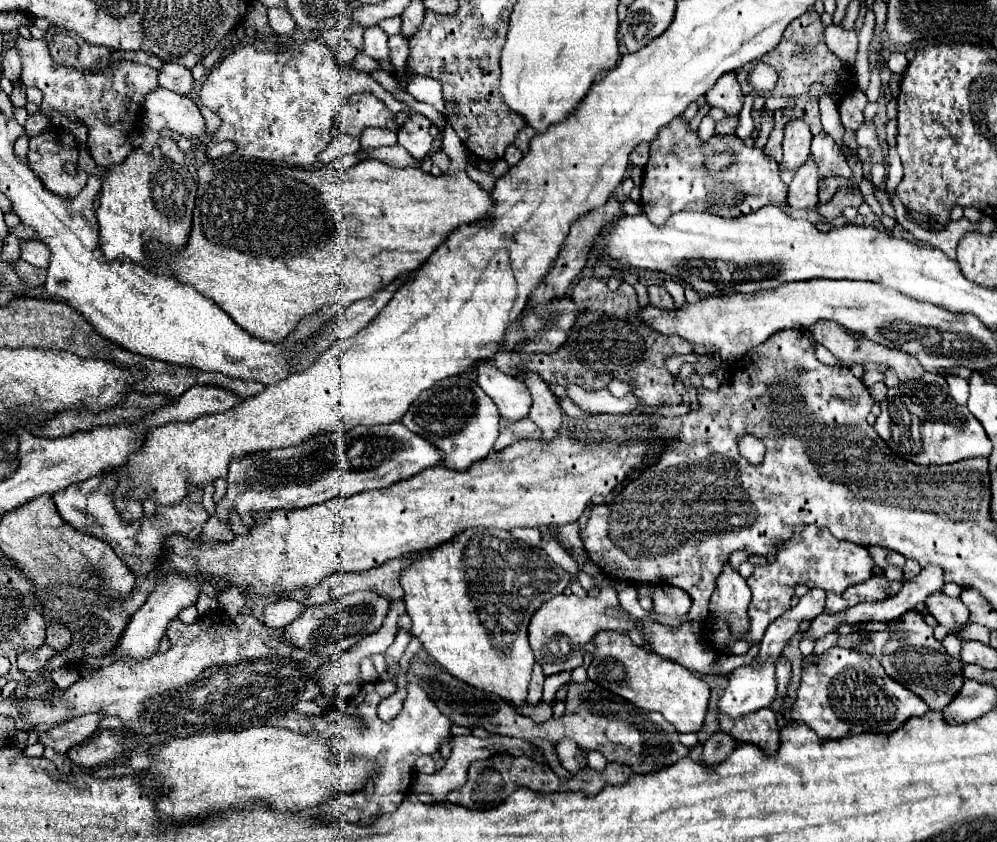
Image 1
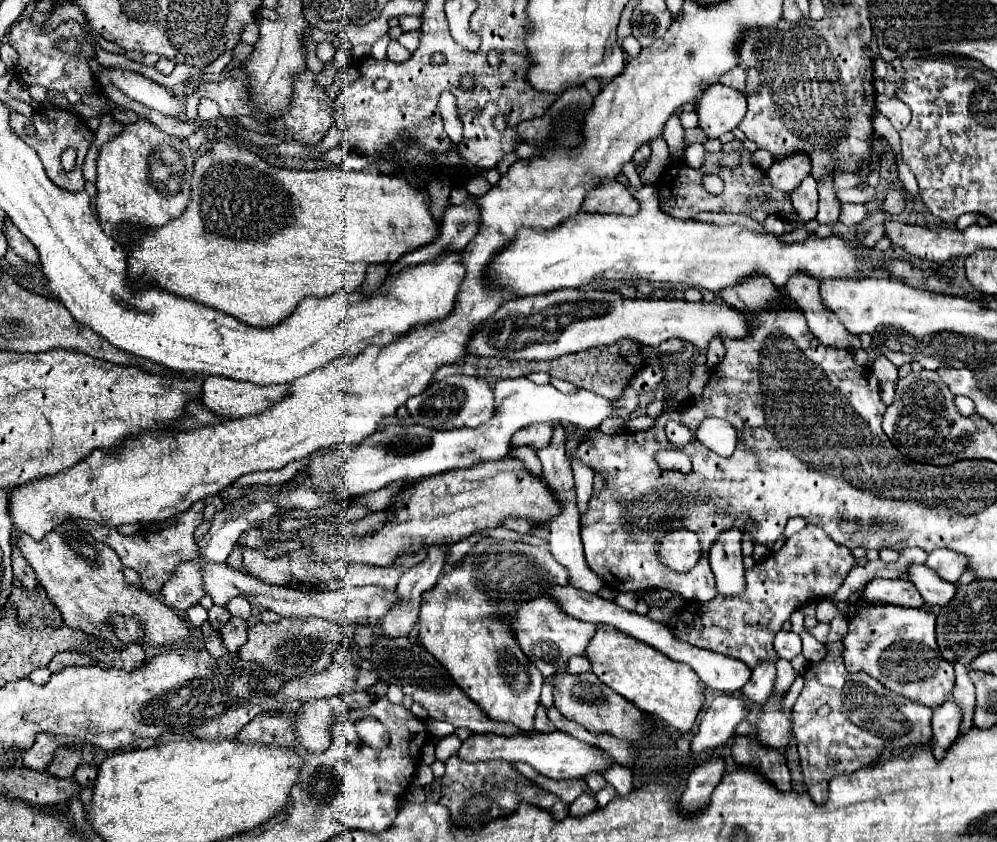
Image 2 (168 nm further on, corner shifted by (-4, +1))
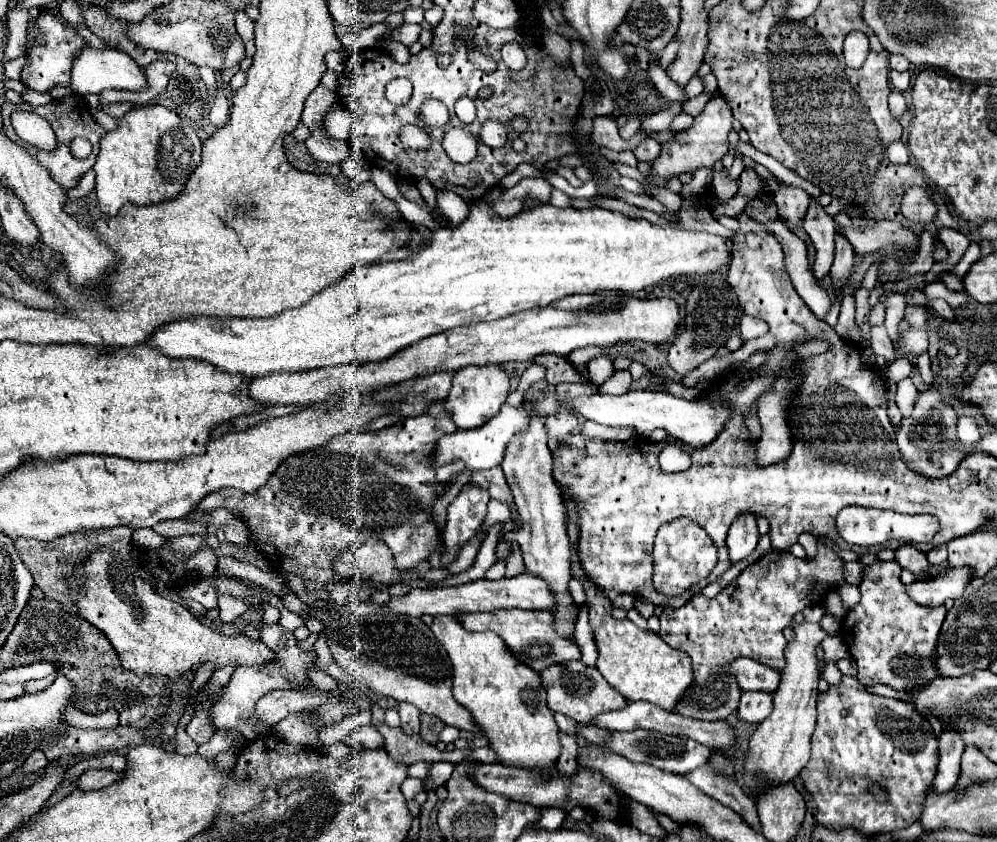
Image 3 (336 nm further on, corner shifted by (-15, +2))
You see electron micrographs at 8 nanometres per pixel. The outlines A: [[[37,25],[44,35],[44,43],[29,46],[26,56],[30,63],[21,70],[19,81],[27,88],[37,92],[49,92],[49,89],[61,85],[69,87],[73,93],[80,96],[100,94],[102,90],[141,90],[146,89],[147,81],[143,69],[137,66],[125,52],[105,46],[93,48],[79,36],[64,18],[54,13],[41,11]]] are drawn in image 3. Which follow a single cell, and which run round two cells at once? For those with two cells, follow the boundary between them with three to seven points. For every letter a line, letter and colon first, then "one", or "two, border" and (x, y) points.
A: two, border (85, 42), (74, 56), (70, 67), (68, 86)

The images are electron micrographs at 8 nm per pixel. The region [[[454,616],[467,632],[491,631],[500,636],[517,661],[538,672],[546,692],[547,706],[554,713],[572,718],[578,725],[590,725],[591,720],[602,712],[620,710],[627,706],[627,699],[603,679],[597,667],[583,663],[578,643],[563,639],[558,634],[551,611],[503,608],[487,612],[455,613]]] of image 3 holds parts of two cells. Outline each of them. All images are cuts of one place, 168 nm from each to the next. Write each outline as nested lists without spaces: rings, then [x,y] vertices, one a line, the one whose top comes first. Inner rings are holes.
[[[503,608],[487,612],[455,613],[454,616],[467,632],[491,631],[500,636],[507,650],[515,656],[517,661],[538,673],[546,669],[547,666],[582,658],[578,643],[572,643],[571,639],[563,639],[555,630],[554,614],[551,611]]]
[[[581,659],[547,666],[541,670],[539,676],[550,710],[572,718],[578,725],[590,725],[591,720],[602,712],[620,710],[628,703],[616,688],[603,679],[597,667],[587,666]]]

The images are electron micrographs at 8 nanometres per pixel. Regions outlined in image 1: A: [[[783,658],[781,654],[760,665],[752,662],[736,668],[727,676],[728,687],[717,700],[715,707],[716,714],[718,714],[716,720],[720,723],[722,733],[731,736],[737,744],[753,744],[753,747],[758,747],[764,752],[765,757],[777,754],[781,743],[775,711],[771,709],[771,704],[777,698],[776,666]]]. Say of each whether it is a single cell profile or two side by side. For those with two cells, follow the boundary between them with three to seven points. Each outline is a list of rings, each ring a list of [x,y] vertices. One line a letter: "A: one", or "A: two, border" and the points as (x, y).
A: two, border (770, 707), (762, 707), (736, 719), (721, 714), (718, 717), (719, 720)

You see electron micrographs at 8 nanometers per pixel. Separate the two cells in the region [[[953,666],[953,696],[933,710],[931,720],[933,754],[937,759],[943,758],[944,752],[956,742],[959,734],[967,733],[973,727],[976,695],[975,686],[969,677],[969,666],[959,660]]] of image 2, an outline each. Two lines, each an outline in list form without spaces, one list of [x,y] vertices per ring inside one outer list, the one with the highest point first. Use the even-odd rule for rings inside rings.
[[[957,660],[953,664],[955,672],[955,687],[953,696],[962,709],[962,720],[959,734],[967,733],[973,727],[973,711],[975,708],[975,686],[969,677],[969,666]]]
[[[952,697],[933,710],[931,740],[933,740],[933,754],[937,759],[943,758],[948,747],[956,742],[961,720],[962,709],[959,707],[959,702]]]

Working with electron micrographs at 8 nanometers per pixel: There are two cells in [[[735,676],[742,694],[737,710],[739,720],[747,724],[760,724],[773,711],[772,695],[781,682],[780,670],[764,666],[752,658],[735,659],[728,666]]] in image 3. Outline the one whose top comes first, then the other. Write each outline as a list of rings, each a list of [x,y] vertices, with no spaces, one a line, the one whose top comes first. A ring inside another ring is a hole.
[[[741,657],[735,659],[728,666],[729,673],[735,676],[736,683],[742,692],[755,691],[773,695],[781,682],[780,670],[764,666],[752,658]]]
[[[742,692],[737,714],[747,724],[760,724],[773,711],[772,695],[765,692]]]

